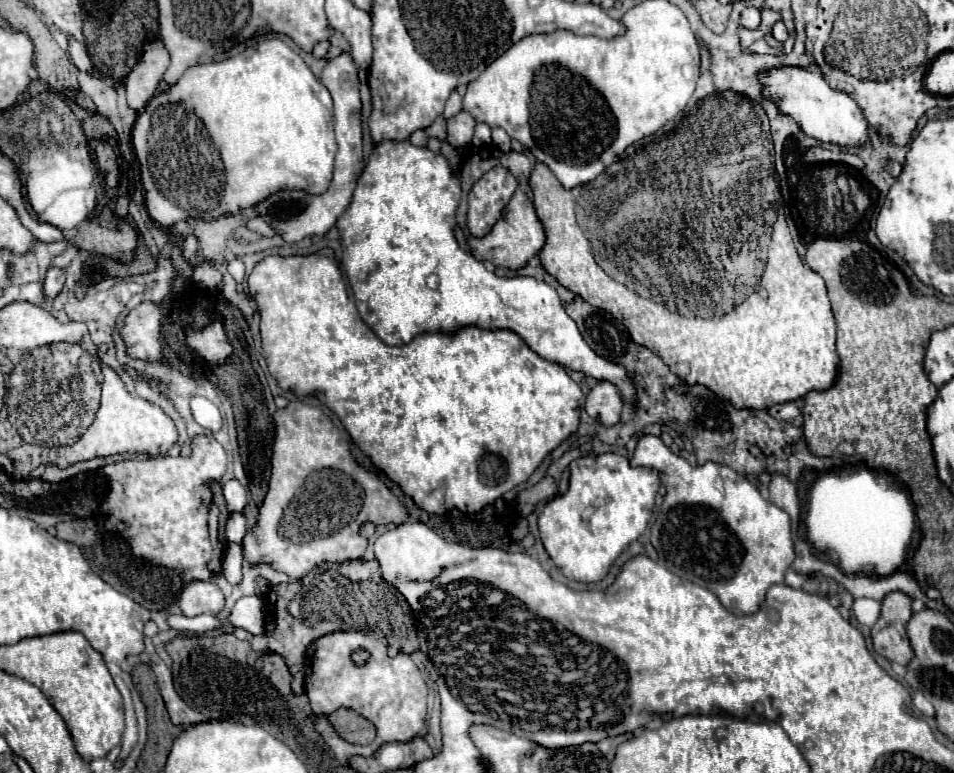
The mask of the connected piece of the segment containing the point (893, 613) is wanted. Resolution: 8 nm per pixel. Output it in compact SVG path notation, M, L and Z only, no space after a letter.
M901 591L887 593L881 601L881 615L871 627L871 639L875 653L907 665L911 661L911 645L905 635L905 625L911 619L911 597Z

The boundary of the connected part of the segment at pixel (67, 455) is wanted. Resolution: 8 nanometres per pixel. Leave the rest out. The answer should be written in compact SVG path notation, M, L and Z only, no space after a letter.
M101 367L101 407L91 423L91 427L81 435L81 439L69 447L39 447L39 457L43 463L59 465L61 469L71 467L79 461L89 461L95 457L109 457L119 453L147 453L147 455L165 455L177 441L175 423L153 403L131 395L119 375L111 367Z

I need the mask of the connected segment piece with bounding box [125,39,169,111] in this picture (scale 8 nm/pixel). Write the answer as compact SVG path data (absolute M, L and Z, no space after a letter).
M161 39L147 43L141 61L129 73L125 87L127 87L127 105L135 111L143 109L145 103L155 95L159 81L169 65L169 53L165 51Z

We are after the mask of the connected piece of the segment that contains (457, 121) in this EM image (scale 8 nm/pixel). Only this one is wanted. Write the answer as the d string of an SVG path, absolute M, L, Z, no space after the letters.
M461 111L455 117L447 119L447 143L453 147L469 145L473 139L475 125L475 119L467 111Z

